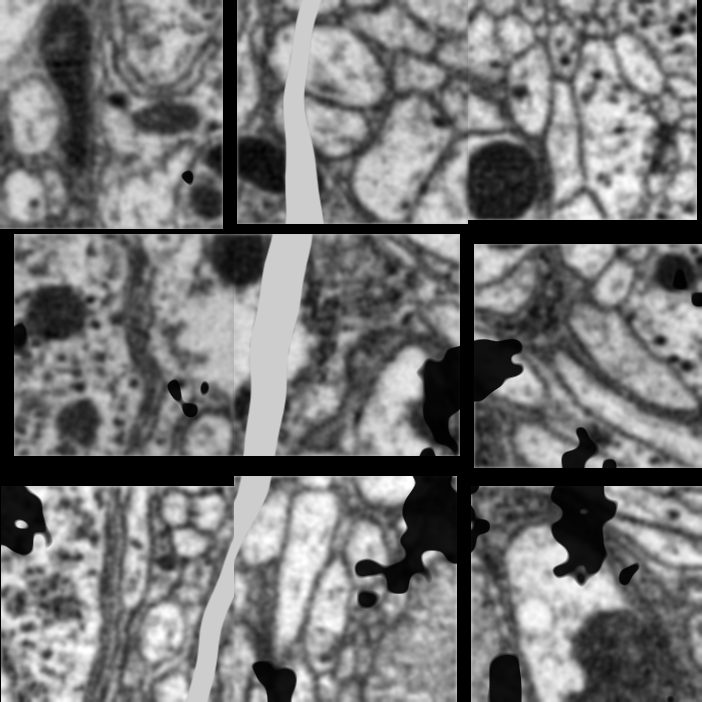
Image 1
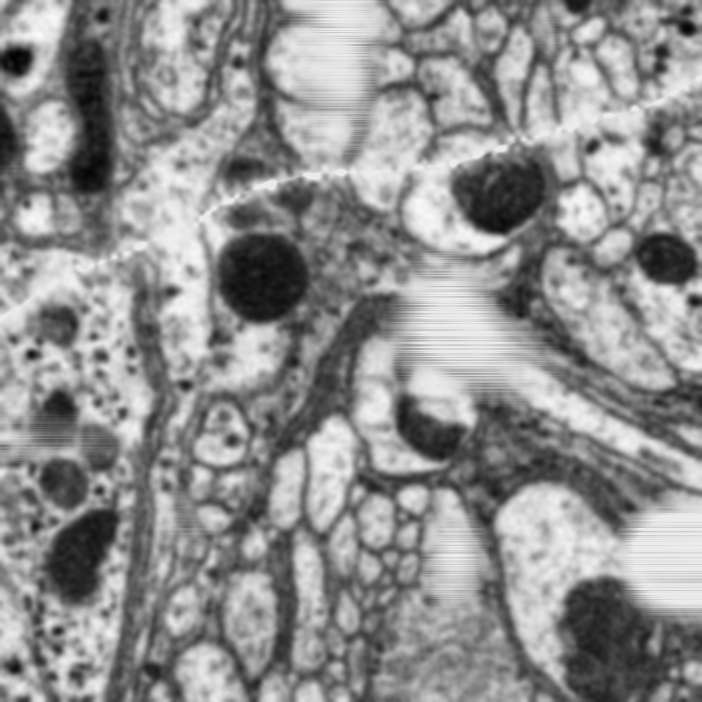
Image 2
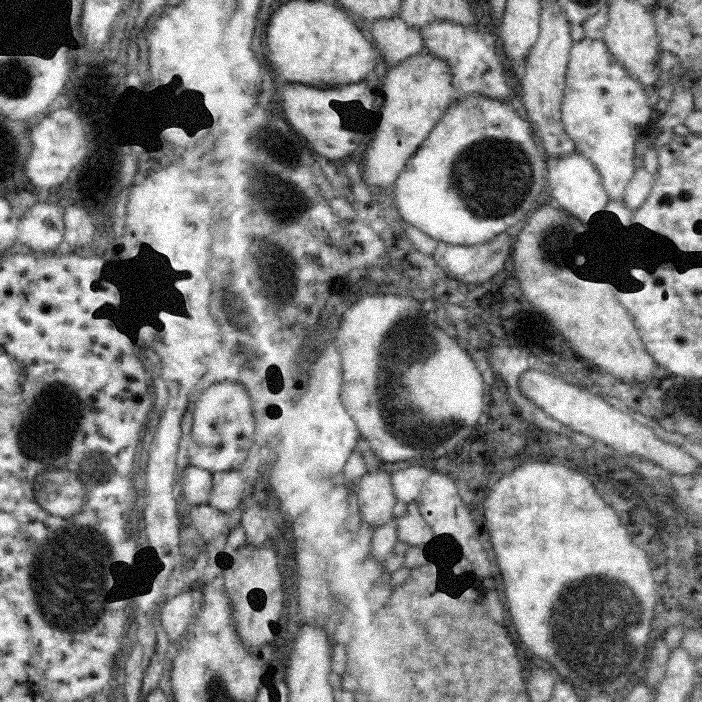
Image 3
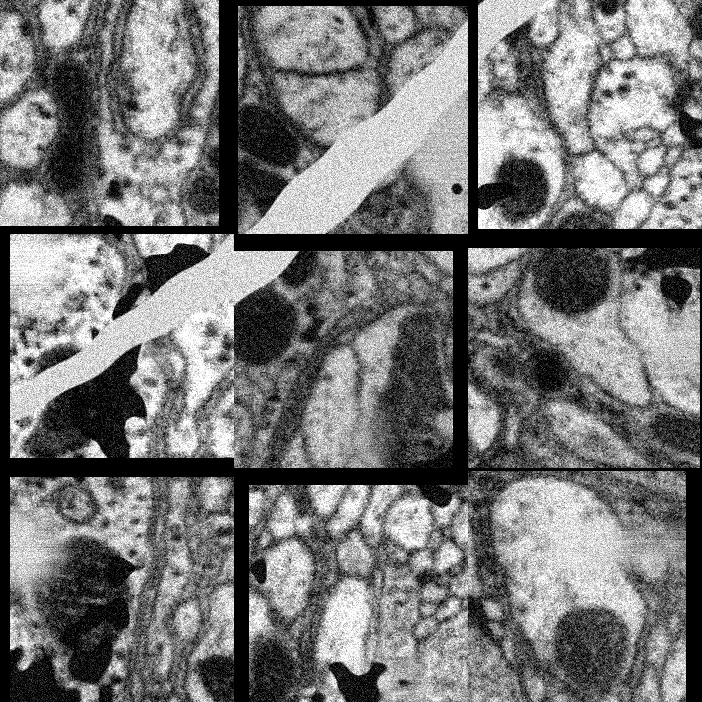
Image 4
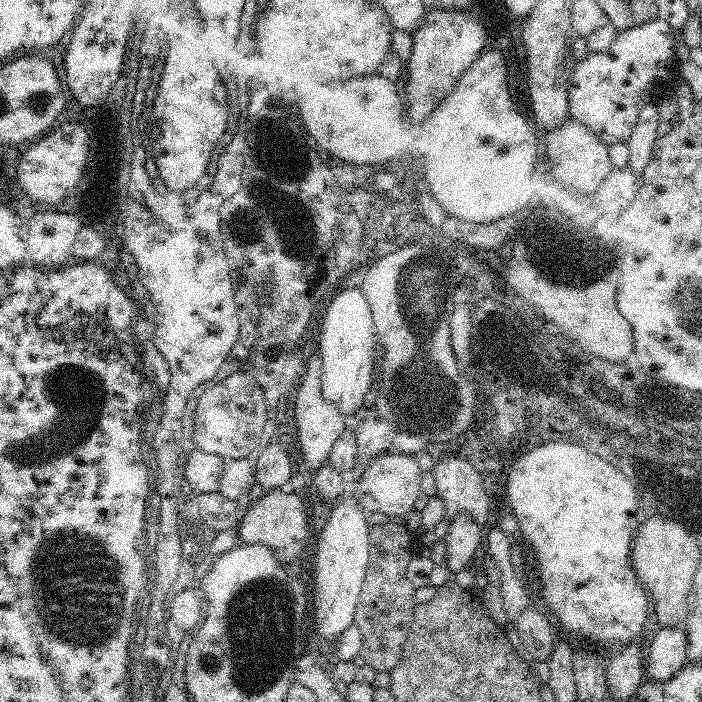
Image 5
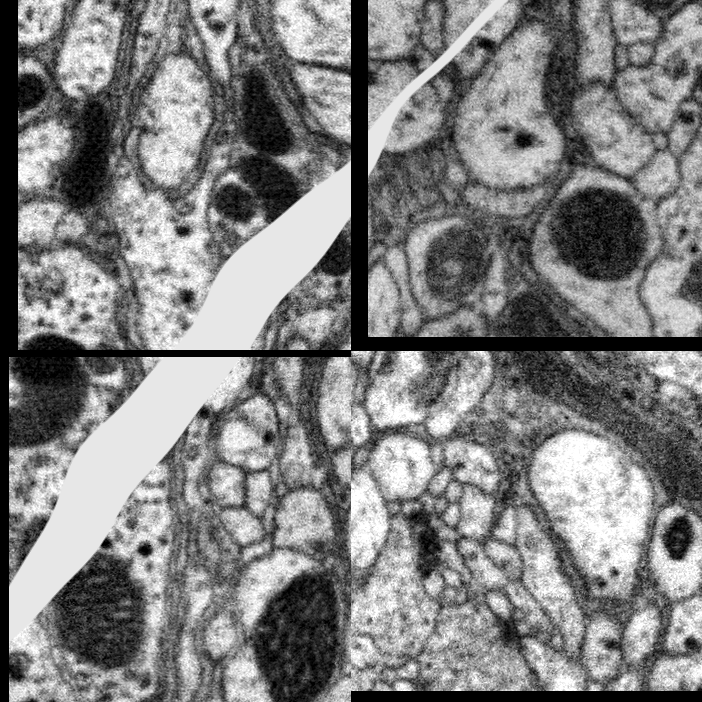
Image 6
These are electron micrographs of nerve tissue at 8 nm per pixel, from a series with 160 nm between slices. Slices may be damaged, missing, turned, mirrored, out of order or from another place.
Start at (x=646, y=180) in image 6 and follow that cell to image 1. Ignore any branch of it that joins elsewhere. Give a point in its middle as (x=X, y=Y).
(x=612, y=287)

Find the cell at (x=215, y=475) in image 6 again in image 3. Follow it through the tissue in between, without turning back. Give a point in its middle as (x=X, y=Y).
(x=198, y=484)

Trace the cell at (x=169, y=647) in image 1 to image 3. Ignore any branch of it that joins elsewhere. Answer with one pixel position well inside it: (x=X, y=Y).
(x=179, y=611)

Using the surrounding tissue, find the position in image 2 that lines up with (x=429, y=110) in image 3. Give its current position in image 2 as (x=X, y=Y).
(x=423, y=119)

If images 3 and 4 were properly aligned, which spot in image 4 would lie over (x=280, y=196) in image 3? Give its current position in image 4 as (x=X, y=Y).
(x=269, y=187)

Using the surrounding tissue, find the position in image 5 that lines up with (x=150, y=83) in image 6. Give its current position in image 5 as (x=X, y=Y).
(x=159, y=104)

